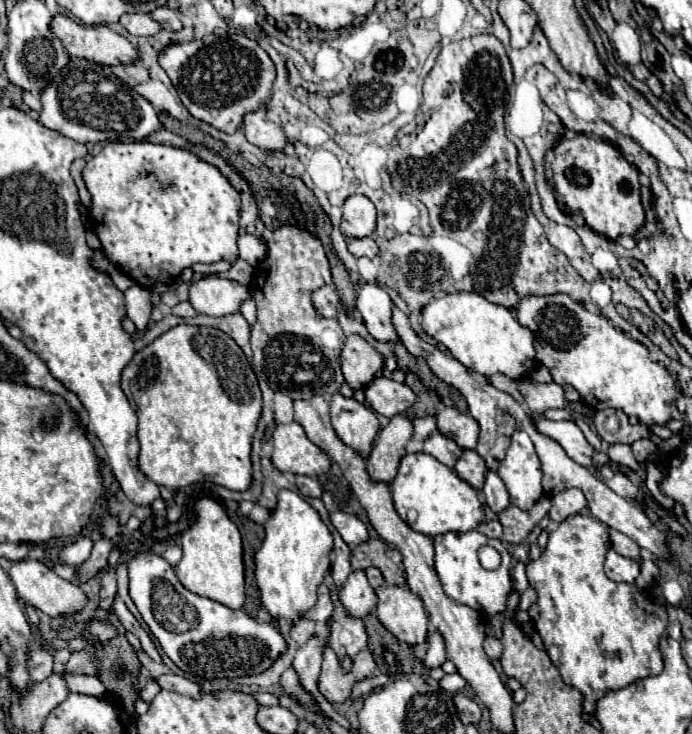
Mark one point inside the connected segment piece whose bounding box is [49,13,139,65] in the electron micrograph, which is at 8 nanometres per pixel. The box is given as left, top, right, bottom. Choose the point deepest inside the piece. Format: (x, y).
(98, 43)

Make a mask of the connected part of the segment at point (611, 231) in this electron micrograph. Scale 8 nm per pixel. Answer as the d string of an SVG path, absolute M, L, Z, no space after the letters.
M577 135L573 139L561 139L553 153L555 161L551 163L551 169L555 187L571 213L581 213L593 231L607 235L609 239L621 235L633 237L643 227L645 211L641 205L639 171L615 145L595 137Z

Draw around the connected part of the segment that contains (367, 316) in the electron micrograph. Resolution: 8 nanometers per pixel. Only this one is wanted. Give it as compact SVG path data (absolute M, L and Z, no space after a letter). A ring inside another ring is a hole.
M361 283L355 301L369 333L377 341L395 341L397 333L391 325L391 297L377 283Z

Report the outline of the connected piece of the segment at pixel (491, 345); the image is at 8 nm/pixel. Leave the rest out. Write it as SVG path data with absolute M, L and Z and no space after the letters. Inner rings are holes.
M461 291L433 299L423 307L421 327L429 337L441 341L457 361L479 375L505 373L519 381L519 377L529 377L535 367L533 333L517 321L511 309L491 303L479 293Z

